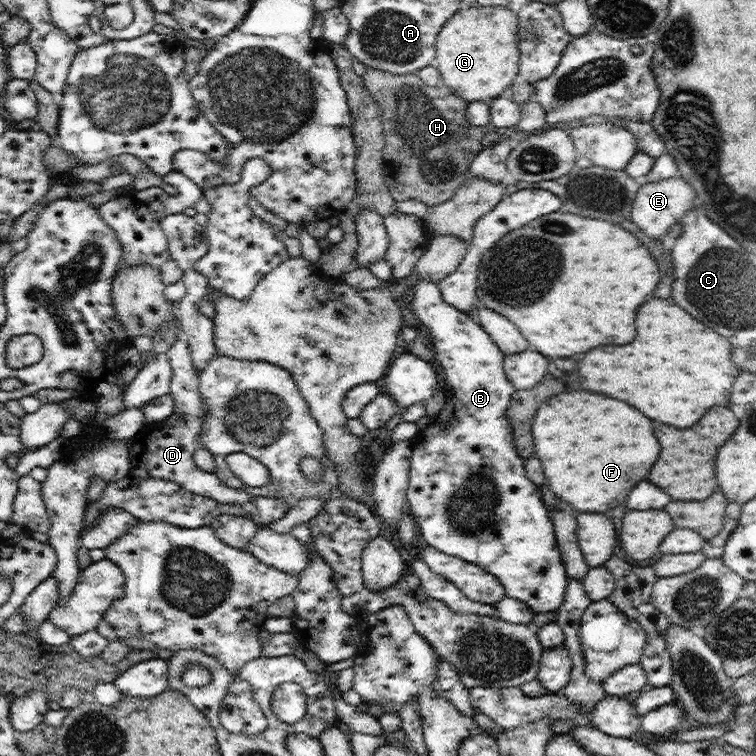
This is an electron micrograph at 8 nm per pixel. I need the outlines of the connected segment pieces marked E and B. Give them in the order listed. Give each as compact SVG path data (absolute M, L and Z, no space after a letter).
M680 175L660 181L642 181L634 204L632 204L632 220L636 222L638 228L642 228L652 238L666 236L671 226L676 222L680 223L680 217L690 207L694 207L694 199L696 198L696 190L690 182L684 180L684 177Z
M418 277L408 303L419 322L428 328L435 357L446 375L444 408L434 423L414 438L407 489L409 514L427 546L481 566L499 579L508 597L524 601L534 609L534 614L556 614L564 601L569 578L548 508L542 502L538 486L526 478L524 462L514 445L514 433L506 412L515 389L503 368L505 355L467 312L442 300L440 286L434 281Z

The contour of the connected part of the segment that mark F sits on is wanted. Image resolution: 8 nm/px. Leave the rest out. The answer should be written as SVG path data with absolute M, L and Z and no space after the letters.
M588 390L562 392L542 402L532 434L550 490L580 512L616 508L660 458L650 418L626 402Z

